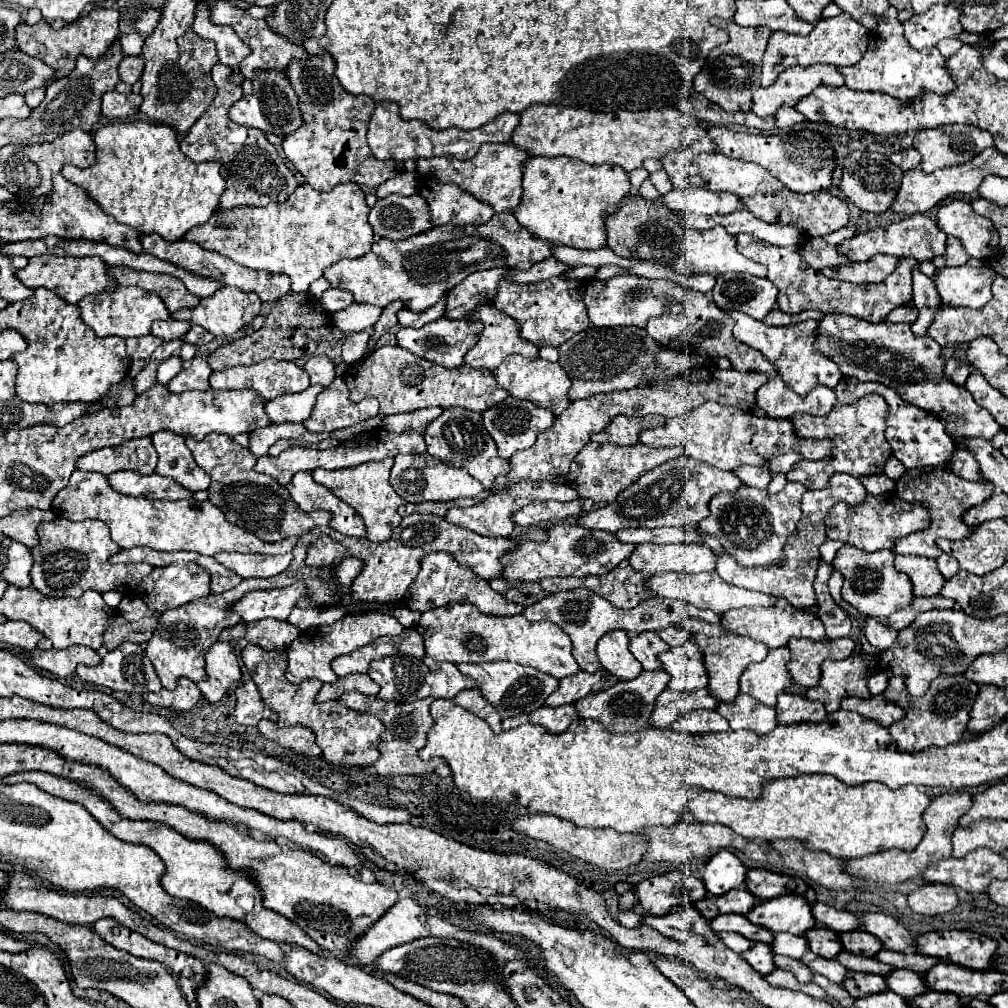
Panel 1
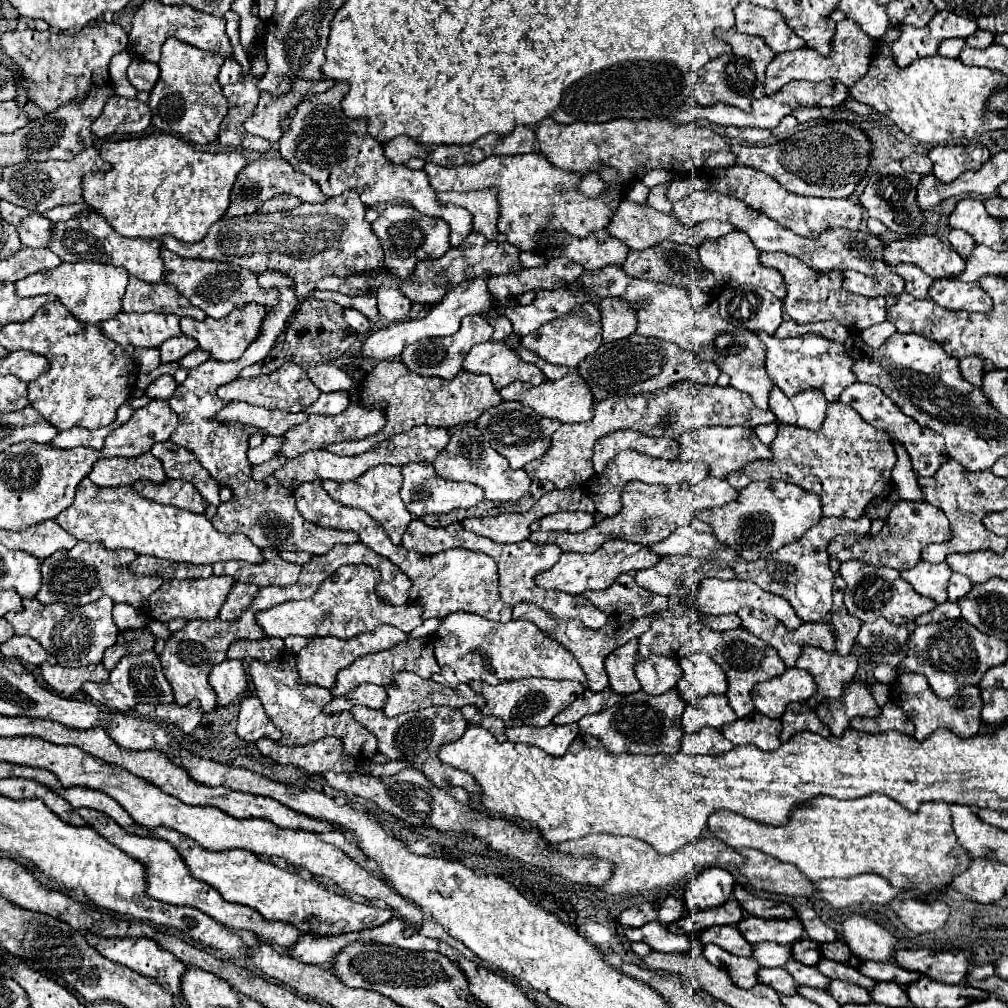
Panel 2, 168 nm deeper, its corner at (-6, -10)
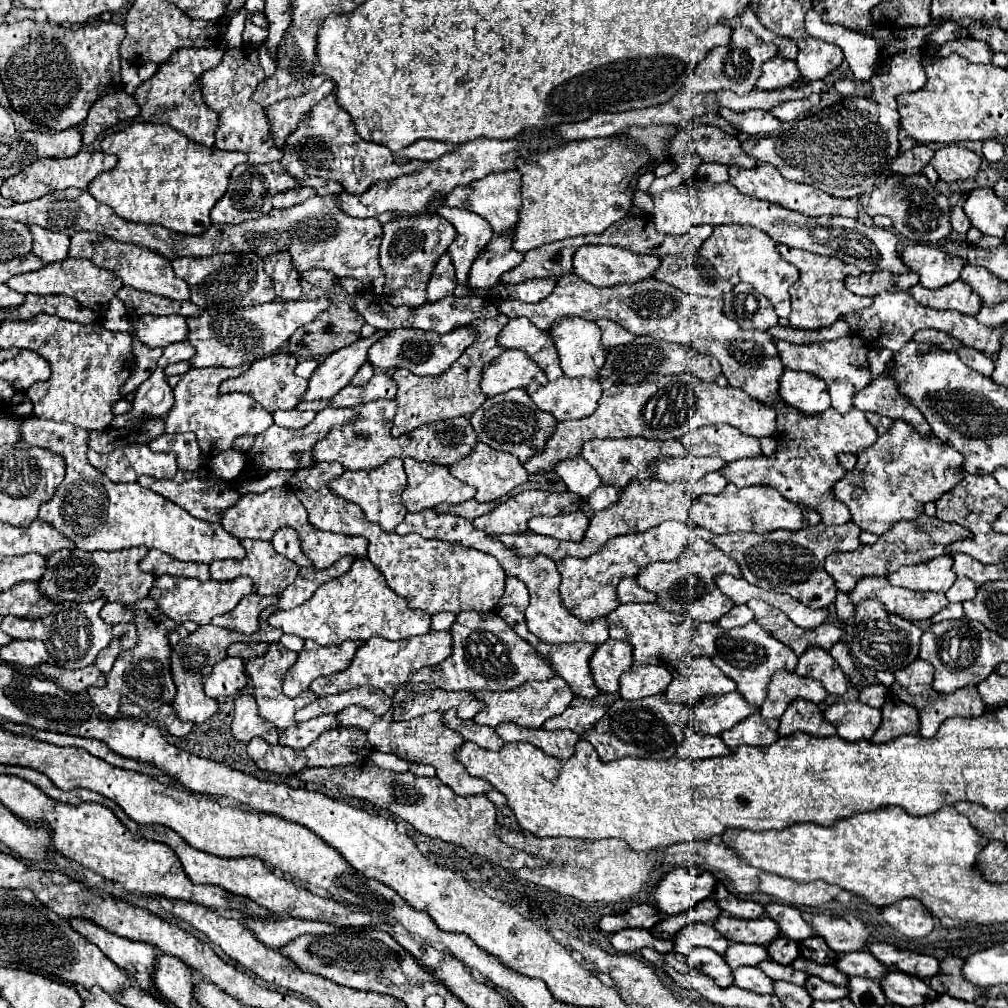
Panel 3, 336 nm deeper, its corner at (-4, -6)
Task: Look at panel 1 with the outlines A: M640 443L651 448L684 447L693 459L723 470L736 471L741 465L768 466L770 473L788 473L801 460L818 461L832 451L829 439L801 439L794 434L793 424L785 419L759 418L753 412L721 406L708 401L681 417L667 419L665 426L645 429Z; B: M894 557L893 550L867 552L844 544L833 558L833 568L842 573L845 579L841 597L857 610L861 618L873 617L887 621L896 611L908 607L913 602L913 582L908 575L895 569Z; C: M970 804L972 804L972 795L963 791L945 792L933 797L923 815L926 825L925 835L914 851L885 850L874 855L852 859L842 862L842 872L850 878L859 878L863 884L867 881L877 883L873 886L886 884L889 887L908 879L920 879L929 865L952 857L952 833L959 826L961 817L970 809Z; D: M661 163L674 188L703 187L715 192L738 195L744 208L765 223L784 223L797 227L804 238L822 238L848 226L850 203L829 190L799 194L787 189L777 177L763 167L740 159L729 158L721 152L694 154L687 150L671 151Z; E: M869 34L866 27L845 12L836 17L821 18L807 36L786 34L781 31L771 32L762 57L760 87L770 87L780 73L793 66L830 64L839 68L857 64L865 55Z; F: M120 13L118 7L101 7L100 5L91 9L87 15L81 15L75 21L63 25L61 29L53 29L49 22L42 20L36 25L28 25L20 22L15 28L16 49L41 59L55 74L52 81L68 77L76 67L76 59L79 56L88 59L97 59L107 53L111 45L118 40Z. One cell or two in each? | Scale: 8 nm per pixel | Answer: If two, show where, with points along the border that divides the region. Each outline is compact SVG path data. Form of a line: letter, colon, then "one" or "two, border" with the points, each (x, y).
A: one
B: one
C: one
D: one
E: one
F: one

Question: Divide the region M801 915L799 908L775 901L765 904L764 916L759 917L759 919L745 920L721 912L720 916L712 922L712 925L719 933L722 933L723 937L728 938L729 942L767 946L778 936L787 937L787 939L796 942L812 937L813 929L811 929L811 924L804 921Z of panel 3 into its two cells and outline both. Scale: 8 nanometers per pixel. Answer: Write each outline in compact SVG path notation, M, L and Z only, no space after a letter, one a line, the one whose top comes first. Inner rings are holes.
M770 902L764 906L764 916L778 925L778 936L800 942L813 936L813 929L808 921L804 921L799 908L787 906L780 902Z
M721 912L720 916L712 922L712 925L732 943L767 946L778 937L777 922L767 916L755 920L745 920Z

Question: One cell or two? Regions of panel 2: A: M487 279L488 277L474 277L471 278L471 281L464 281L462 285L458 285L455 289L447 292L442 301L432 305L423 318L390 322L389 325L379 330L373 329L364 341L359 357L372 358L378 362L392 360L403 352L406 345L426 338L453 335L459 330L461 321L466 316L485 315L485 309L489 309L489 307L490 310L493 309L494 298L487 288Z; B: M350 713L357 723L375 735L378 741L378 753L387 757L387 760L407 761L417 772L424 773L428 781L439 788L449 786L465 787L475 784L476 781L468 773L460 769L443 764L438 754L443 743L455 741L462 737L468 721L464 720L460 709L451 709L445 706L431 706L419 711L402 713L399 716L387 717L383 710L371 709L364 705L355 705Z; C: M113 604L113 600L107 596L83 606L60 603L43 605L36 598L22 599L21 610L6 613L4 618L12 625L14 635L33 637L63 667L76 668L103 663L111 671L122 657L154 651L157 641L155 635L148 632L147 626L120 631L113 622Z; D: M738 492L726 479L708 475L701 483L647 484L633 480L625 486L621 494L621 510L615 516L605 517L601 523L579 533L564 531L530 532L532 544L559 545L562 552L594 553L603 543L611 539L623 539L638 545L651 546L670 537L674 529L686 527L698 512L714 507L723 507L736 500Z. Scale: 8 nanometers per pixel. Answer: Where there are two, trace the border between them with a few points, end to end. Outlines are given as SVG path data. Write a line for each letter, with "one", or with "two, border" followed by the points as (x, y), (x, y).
A: one
B: one
C: two, border (120, 631), (116, 635), (116, 640), (105, 650), (102, 662)
D: one

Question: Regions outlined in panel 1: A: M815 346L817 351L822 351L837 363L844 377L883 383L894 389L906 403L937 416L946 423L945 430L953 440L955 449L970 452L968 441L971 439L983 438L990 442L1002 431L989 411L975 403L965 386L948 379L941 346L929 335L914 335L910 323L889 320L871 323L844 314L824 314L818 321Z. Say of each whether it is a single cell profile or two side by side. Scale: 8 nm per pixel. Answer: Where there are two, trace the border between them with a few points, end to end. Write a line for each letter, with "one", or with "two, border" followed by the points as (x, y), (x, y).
A: one

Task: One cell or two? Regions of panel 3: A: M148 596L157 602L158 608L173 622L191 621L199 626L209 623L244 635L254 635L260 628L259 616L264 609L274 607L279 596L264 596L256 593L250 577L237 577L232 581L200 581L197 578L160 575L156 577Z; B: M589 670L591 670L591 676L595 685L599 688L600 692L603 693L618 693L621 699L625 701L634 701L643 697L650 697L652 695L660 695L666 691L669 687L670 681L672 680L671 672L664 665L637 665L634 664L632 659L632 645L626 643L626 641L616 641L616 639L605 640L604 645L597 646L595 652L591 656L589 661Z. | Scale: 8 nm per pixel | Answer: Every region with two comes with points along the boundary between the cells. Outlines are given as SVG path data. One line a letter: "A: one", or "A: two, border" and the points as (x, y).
A: two, border (255, 593), (251, 592), (245, 595), (227, 612), (217, 614), (211, 622)
B: two, border (634, 664), (618, 678), (617, 691)

